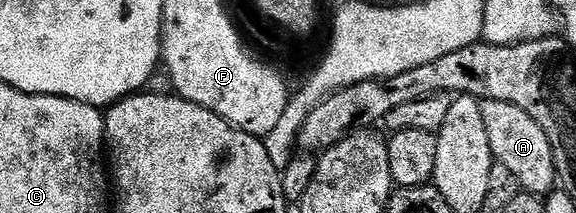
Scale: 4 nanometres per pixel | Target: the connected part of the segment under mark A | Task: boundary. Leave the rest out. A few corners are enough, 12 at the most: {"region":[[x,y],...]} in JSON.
{"region":[[481,100],[494,160],[522,192],[558,186],[547,133],[519,105]]}

